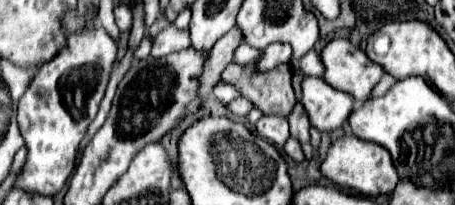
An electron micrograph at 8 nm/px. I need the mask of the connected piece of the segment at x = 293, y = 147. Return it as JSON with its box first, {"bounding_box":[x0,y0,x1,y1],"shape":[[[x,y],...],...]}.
{"bounding_box":[285,140,305,162],"shape":[[[287,140],[287,142],[285,142],[285,154],[287,154],[289,158],[293,158],[295,162],[303,162],[303,158],[305,158],[297,140]]]}

